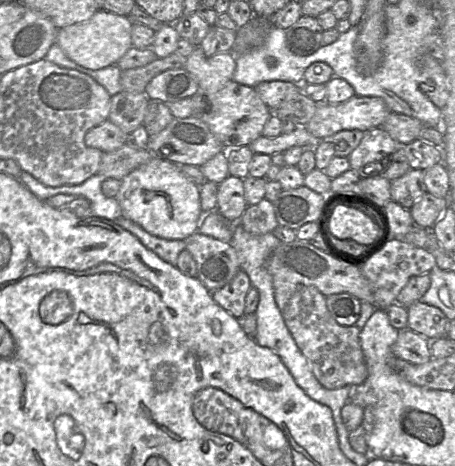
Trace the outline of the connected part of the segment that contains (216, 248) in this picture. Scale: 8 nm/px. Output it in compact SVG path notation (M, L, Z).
M198 231L183 241L196 262L197 278L210 292L225 286L240 270L237 254L230 243Z

